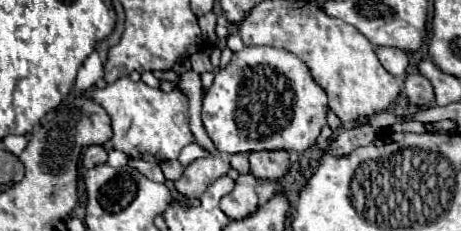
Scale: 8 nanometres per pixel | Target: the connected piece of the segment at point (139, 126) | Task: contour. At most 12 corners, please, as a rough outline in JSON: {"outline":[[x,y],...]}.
{"outline":[[119,77],[107,151],[163,163],[195,141],[187,97]]}

